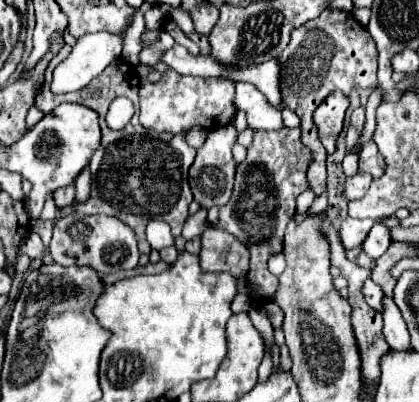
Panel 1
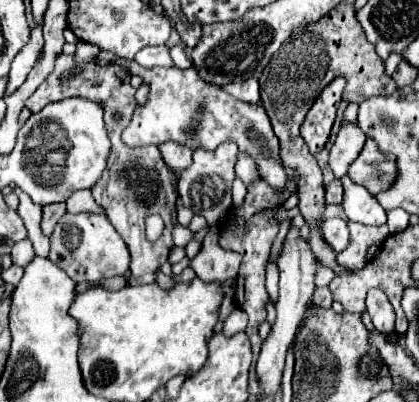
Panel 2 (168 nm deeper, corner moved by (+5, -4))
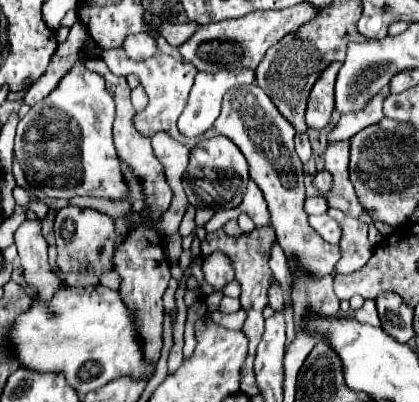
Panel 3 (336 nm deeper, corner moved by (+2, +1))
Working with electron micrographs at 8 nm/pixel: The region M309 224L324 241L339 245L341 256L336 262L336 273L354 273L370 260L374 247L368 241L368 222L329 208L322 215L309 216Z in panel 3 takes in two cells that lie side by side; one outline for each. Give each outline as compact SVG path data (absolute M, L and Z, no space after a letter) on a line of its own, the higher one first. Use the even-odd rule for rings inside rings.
M329 208L327 213L342 228L341 256L336 262L335 272L347 274L359 271L370 260L374 248L368 241L368 222L349 217L336 208Z
M328 213L309 216L309 224L318 235L332 245L339 245L342 239L342 228Z

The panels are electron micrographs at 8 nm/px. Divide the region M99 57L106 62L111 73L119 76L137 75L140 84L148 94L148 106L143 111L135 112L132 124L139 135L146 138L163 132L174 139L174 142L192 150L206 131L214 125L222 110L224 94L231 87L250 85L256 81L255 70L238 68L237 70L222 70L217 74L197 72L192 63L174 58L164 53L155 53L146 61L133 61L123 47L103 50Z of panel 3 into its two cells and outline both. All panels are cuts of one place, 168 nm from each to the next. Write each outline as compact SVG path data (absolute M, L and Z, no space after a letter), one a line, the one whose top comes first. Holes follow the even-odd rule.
M123 47L103 50L99 57L106 62L106 66L110 68L114 75L137 75L140 84L146 90L149 97L148 106L143 111L135 112L132 120L132 124L139 135L151 138L163 132L163 134L168 134L170 138L174 139L174 142L182 143L190 150L196 147L200 139L186 138L185 135L180 134L177 127L178 118L187 105L188 96L197 74L197 70L192 66L192 63L159 52L151 56L151 59L146 59L146 61L133 61L128 57Z
M246 68L222 70L218 71L217 74L197 72L188 96L187 105L184 111L181 111L181 115L178 118L177 127L180 134L190 139L203 138L206 131L209 131L220 116L224 94L231 87L250 85L255 81L255 70L246 70Z

